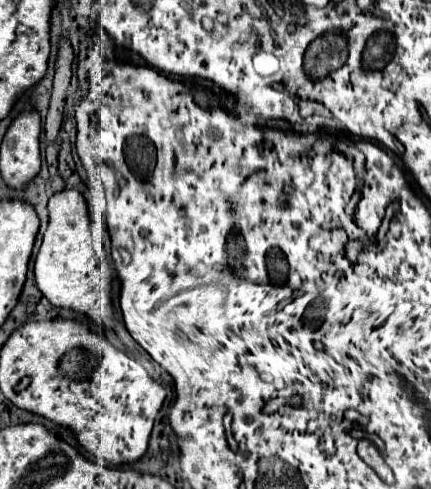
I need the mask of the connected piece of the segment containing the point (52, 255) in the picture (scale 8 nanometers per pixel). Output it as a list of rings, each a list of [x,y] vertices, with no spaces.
[[[65,188],[49,198],[49,226],[43,234],[43,242],[35,260],[35,280],[43,296],[53,306],[63,306],[93,318],[99,326],[111,328],[121,344],[125,346],[125,328],[121,328],[121,318],[111,306],[111,282],[113,269],[110,270],[110,256],[97,260],[91,236],[89,236],[89,216],[87,202],[75,188]]]

